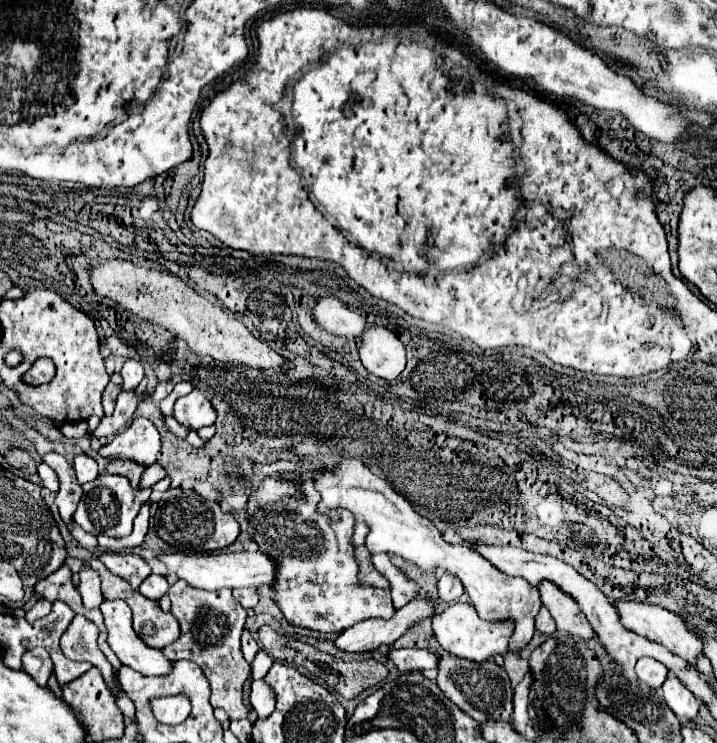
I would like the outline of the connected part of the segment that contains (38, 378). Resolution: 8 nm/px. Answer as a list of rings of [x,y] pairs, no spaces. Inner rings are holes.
[[[40,358],[40,360],[34,362],[30,372],[24,376],[24,380],[26,380],[26,384],[46,384],[46,382],[52,380],[52,376],[54,376],[52,360]]]

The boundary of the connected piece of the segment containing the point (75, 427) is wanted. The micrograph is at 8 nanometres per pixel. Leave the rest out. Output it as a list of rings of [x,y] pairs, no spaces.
[[[72,422],[72,424],[64,424],[60,428],[60,432],[66,436],[66,438],[80,438],[84,432],[86,432],[88,424],[86,422]]]

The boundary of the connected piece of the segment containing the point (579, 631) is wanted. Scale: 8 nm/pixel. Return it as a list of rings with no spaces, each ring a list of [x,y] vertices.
[[[550,580],[540,582],[538,590],[540,590],[542,606],[546,606],[550,610],[552,618],[556,620],[556,628],[560,632],[568,632],[568,634],[584,638],[584,640],[588,640],[588,638],[594,636],[594,630],[590,628],[586,616],[582,614],[580,606],[574,602],[572,596],[568,596],[566,592],[562,592]]]

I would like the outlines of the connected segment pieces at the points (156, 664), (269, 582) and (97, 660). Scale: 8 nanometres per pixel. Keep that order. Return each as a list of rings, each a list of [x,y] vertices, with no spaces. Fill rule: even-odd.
[[[104,600],[100,610],[108,630],[108,644],[124,666],[144,676],[166,676],[172,672],[172,662],[162,650],[154,650],[138,638],[132,628],[130,606],[124,600]]]
[[[208,552],[208,554],[160,554],[158,556],[170,574],[176,574],[178,578],[186,580],[192,588],[202,588],[202,590],[220,590],[220,588],[262,588],[262,584],[266,586],[274,586],[274,562],[262,554],[262,552]]]
[[[74,616],[74,620],[70,622],[68,630],[64,632],[64,636],[60,640],[60,646],[62,646],[62,652],[66,658],[70,658],[74,662],[86,660],[86,662],[94,664],[102,672],[104,682],[108,684],[112,696],[116,698],[118,690],[120,690],[120,686],[116,684],[116,670],[110,668],[110,662],[98,648],[96,640],[98,640],[96,624],[92,624],[84,616]]]

